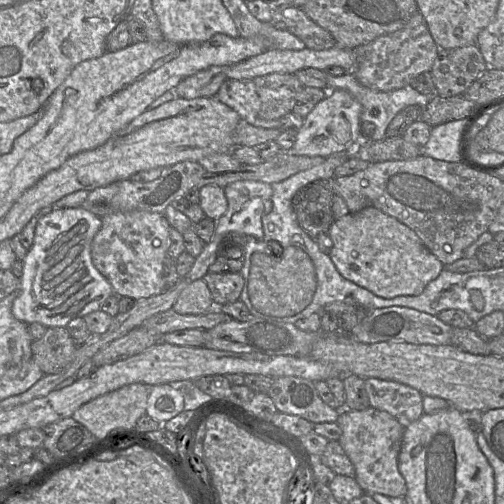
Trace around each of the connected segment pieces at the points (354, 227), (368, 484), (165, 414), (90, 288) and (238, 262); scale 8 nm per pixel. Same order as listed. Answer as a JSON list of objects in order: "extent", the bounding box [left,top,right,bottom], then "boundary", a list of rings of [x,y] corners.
[{"extent":[328,207,444,298],"boundary":[[[374,207],[334,220],[328,235],[333,242],[329,256],[342,277],[382,298],[418,296],[444,269],[444,264],[426,248],[412,229]]]},{"extent":[336,407,407,497],"boundary":[[[368,407],[354,411],[342,409],[336,423],[341,428],[338,440],[355,468],[354,478],[365,493],[405,497],[407,486],[398,469],[404,427],[389,413]]]},{"extent":[146,384,184,423],"boundary":[[[159,384],[149,389],[146,414],[165,423],[184,410],[184,397],[178,386]]]},{"extent":[12,206,114,328],"boundary":[[[81,206],[77,208],[55,208],[38,219],[33,244],[24,259],[23,272],[19,280],[19,293],[12,304],[12,314],[17,320],[27,325],[39,323],[46,328],[66,327],[72,319],[84,317],[93,311],[100,310],[104,301],[114,293],[109,281],[97,270],[92,262],[91,242],[100,228],[101,219]]]},{"extent":[209,232,246,273],"boundary":[[[229,232],[221,239],[215,261],[209,266],[211,273],[240,272],[245,260],[246,236]]]}]

